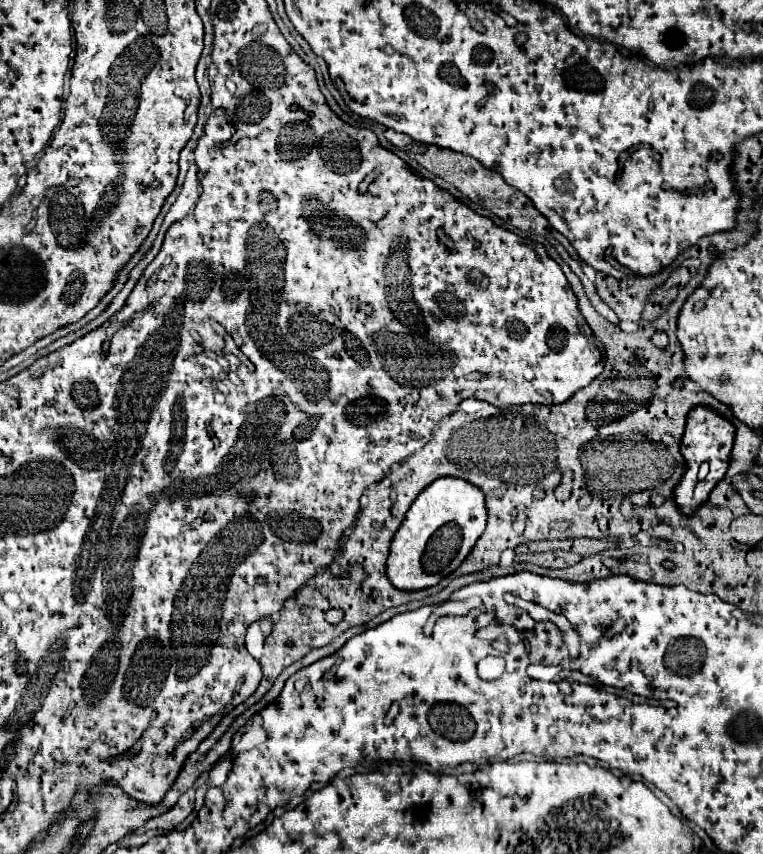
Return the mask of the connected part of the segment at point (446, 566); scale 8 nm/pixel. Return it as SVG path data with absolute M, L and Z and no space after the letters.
M438 477L412 503L394 535L386 575L398 589L424 589L452 573L484 533L488 519L486 495L480 487L460 477Z

